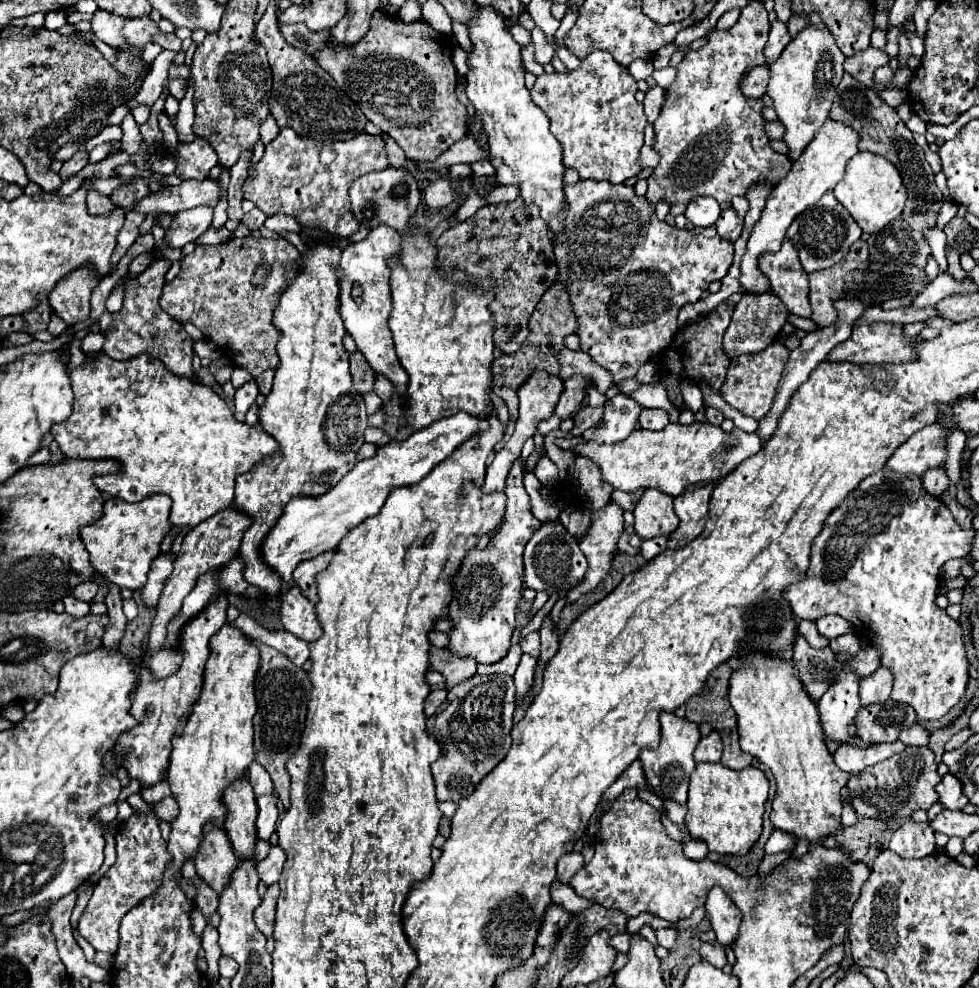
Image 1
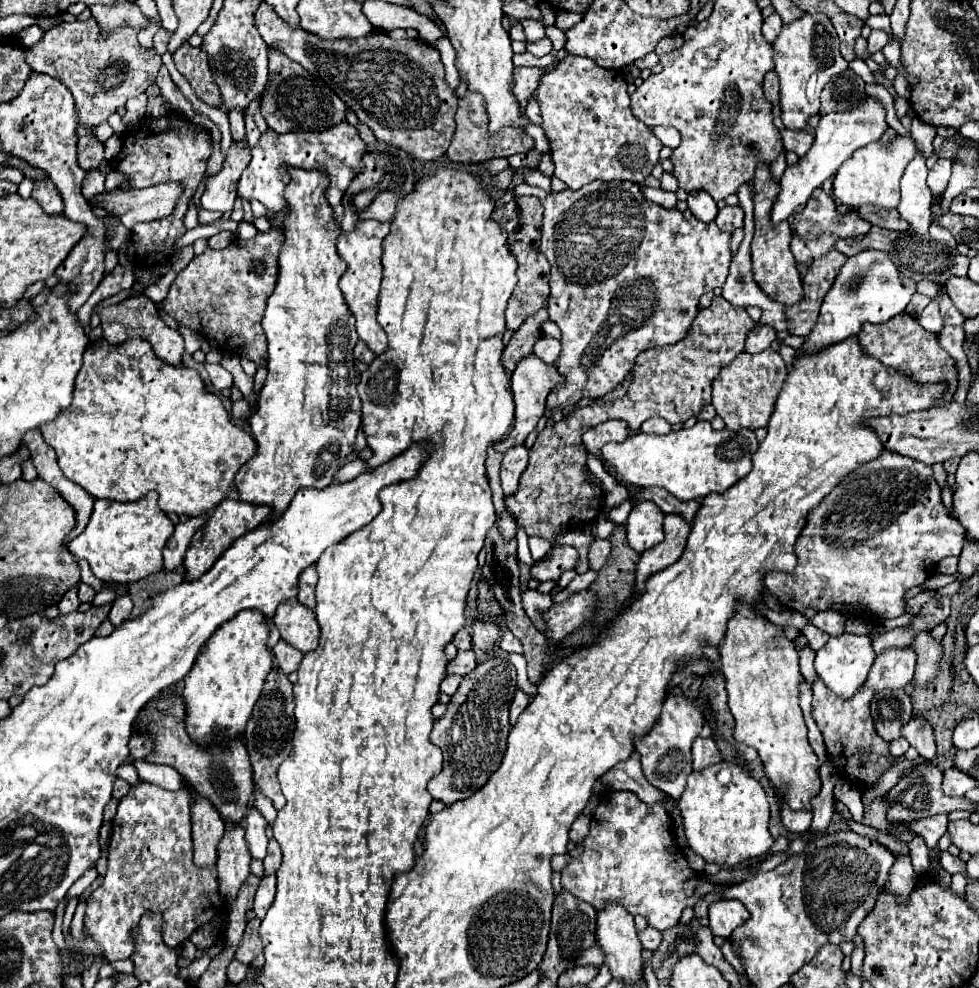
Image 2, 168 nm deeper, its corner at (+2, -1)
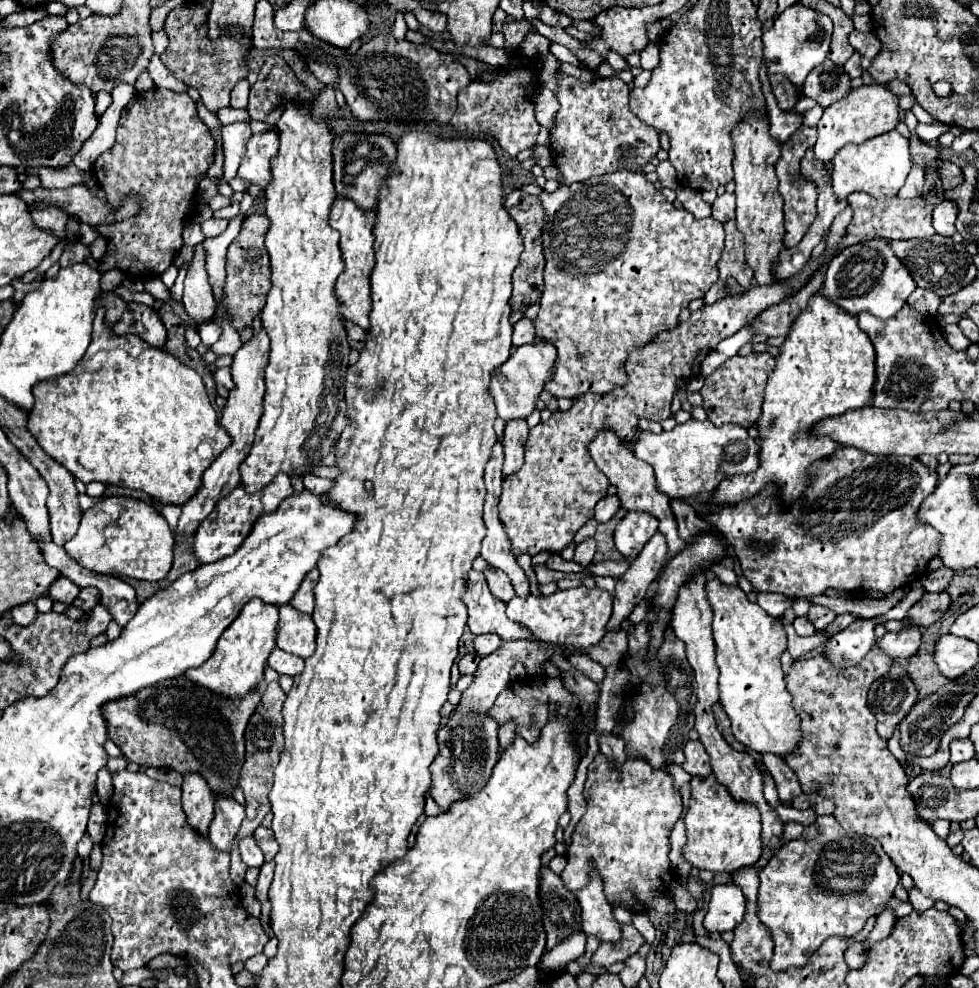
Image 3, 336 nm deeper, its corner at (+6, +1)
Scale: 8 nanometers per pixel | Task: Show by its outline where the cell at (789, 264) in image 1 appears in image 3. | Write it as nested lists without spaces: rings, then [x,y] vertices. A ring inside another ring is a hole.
[[[754,114],[746,118],[736,132],[734,140],[734,182],[736,182],[736,224],[746,240],[746,262],[754,270],[756,284],[776,284],[772,274],[778,254],[784,250],[784,212],[782,194],[778,192],[778,178],[774,174],[774,162],[780,156],[780,144],[768,134],[768,118]]]

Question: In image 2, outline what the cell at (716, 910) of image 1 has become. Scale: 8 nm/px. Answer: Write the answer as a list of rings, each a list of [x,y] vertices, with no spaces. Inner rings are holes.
[[[718,900],[710,906],[710,930],[714,936],[730,938],[732,932],[748,920],[748,910],[738,900]]]

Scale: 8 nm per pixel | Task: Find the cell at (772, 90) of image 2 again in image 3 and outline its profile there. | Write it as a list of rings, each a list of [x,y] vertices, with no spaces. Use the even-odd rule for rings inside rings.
[[[768,74],[768,80],[770,80],[772,92],[778,100],[780,110],[790,110],[798,100],[798,98],[792,98],[792,86],[788,86],[788,82],[784,82],[784,78],[780,78],[776,74]]]

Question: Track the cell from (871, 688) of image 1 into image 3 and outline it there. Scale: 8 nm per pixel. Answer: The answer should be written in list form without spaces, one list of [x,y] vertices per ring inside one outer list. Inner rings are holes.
[[[908,626],[902,632],[886,632],[882,638],[878,638],[876,644],[892,662],[898,662],[902,658],[908,660],[920,648],[920,630]]]

